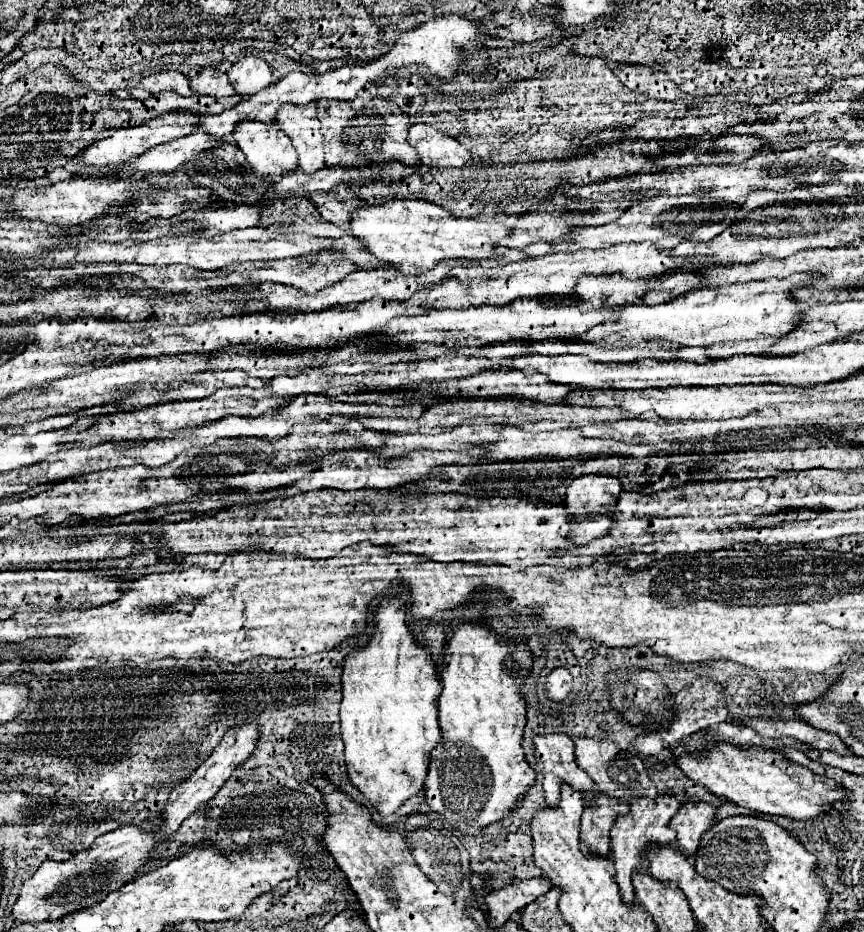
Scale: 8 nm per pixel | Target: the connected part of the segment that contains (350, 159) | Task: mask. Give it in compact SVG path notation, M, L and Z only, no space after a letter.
M362 91L356 99L352 101L322 101L318 103L318 119L322 123L322 135L324 135L324 151L326 151L326 167L344 167L344 169L360 169L360 167L370 167L370 165L380 165L380 163L390 163L398 161L406 167L418 167L418 155L412 151L412 147L406 141L410 121L406 113L392 113L394 105L392 101L366 93Z

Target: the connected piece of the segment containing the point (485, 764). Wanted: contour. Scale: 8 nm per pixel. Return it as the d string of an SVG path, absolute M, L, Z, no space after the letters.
M460 625L444 649L444 667L440 673L442 695L438 699L438 723L442 741L430 755L428 777L424 783L430 811L442 815L464 835L476 837L486 825L502 821L520 805L524 793L534 785L536 773L524 759L522 731L526 725L526 703L518 693L518 679L528 675L532 653L526 645L504 643L490 629L480 625Z

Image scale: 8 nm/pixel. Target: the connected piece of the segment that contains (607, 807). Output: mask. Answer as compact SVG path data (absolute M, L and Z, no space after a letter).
M596 793L594 807L586 807L582 813L582 849L598 857L606 857L610 851L610 829L618 815L626 815L628 805L618 799Z

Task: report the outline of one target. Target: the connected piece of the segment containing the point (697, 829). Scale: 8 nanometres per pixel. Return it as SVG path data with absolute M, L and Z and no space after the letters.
M686 803L678 809L678 813L668 823L670 829L676 831L678 851L686 857L696 855L700 837L710 827L712 817L716 815L716 807L708 803Z

